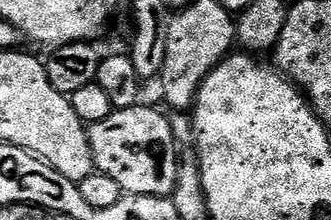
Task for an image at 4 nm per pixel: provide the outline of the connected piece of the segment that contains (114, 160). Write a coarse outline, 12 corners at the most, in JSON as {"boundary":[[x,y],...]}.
{"boundary":[[155,108],[87,129],[91,157],[128,196],[170,197],[179,144]]}

